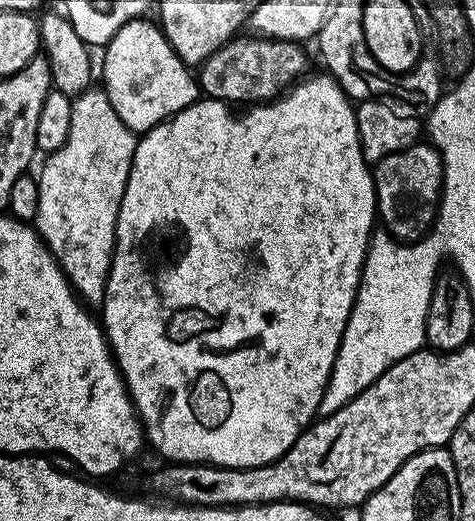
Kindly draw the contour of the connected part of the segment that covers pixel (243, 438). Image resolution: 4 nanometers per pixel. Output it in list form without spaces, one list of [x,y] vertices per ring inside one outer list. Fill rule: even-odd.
[[[326,73],[313,75],[294,84],[279,98],[264,101],[244,110],[247,111],[244,115],[231,115],[232,108],[224,100],[214,97],[200,98],[172,115],[165,122],[157,124],[152,131],[146,132],[135,144],[129,181],[125,185],[125,193],[121,197],[121,209],[117,213],[115,254],[111,256],[111,272],[107,278],[107,288],[101,308],[101,326],[106,334],[111,354],[115,356],[115,365],[123,377],[123,384],[127,386],[127,394],[131,396],[131,402],[135,404],[139,421],[143,425],[146,442],[153,450],[160,451],[172,464],[212,463],[214,467],[264,467],[270,463],[276,463],[291,448],[293,441],[297,441],[300,433],[310,427],[313,420],[319,415],[321,397],[325,393],[328,381],[331,380],[331,370],[339,352],[341,337],[345,333],[345,325],[349,321],[349,313],[353,309],[357,297],[359,278],[367,256],[367,246],[371,240],[373,228],[376,226],[374,223],[375,219],[377,220],[377,200],[373,171],[367,160],[364,159],[363,150],[359,144],[355,107],[352,100],[347,98],[347,94],[339,88],[339,82],[332,79],[330,75]]]

